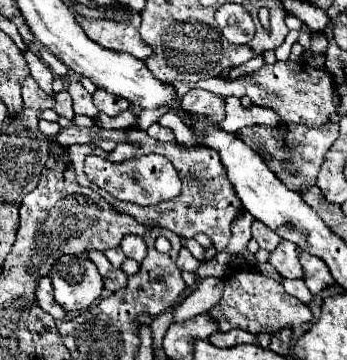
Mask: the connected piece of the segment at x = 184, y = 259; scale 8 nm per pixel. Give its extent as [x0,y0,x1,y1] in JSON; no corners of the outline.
[176,247,200,271]

